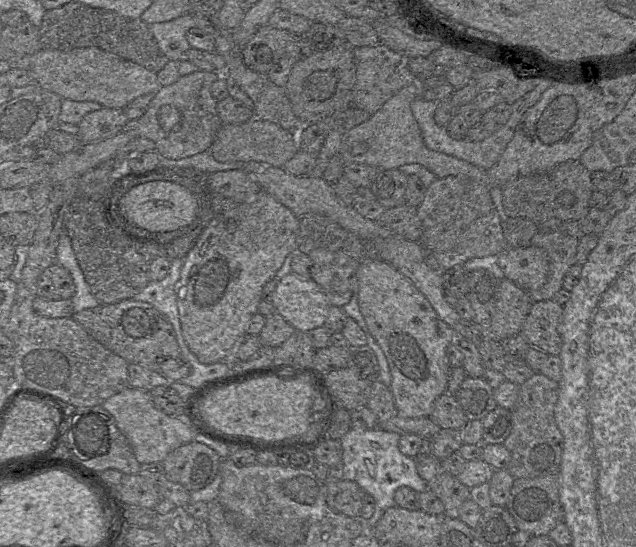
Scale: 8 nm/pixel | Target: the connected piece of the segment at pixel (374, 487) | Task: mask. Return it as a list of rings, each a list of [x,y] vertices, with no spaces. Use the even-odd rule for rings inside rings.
[[[379,427],[374,429],[351,428],[339,441],[342,447],[344,478],[355,481],[375,500],[373,515],[365,522],[365,531],[376,525],[384,512],[396,505],[395,492],[400,487],[409,487],[417,493],[430,489],[429,483],[417,473],[416,459],[402,454],[399,449],[401,435],[388,432]]]

